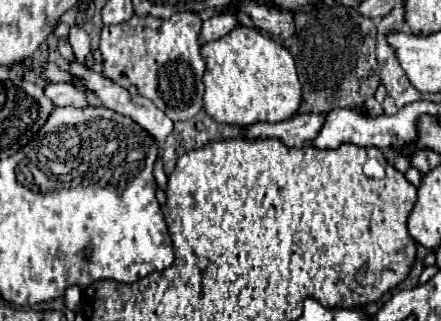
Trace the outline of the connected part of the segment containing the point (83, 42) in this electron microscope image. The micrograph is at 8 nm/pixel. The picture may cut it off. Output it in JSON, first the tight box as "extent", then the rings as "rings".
{"extent":[68,26,90,64],"rings":[[[72,26],[72,28],[70,28],[70,36],[68,36],[68,40],[70,40],[72,48],[74,48],[76,62],[84,64],[84,62],[86,62],[86,56],[90,54],[90,38],[88,38],[88,34],[86,34],[82,28]]]}

